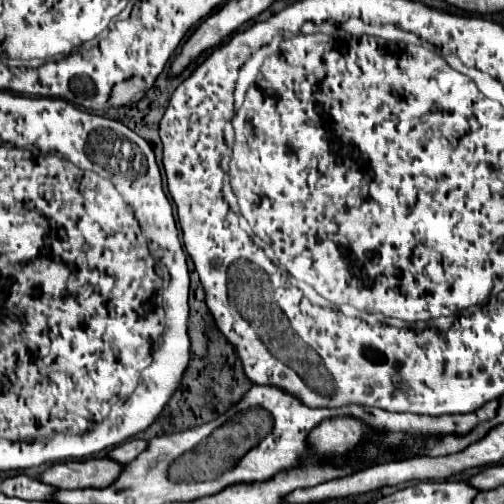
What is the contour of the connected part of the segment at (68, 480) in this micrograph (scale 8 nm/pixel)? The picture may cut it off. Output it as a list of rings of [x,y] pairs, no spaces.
[[[89,458],[79,462],[53,464],[37,476],[39,482],[55,486],[59,490],[75,488],[103,488],[109,486],[123,466],[111,462],[109,458]]]

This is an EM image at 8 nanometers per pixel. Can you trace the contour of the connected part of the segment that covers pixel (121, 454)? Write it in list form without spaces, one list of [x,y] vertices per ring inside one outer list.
[[[127,440],[121,446],[115,446],[107,456],[119,464],[127,464],[131,460],[135,460],[143,450],[147,448],[145,440]]]

